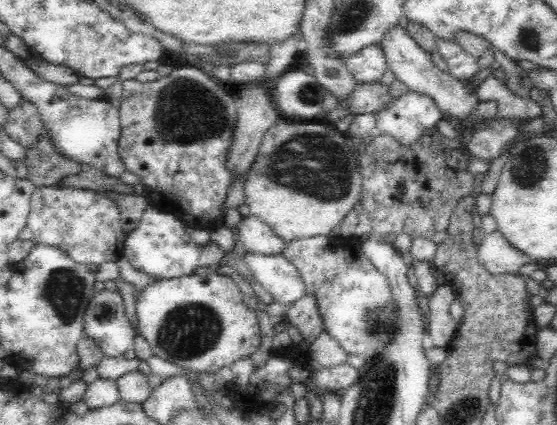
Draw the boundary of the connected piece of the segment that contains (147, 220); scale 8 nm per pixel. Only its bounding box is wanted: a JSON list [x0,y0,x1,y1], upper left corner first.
[123,205,224,281]

